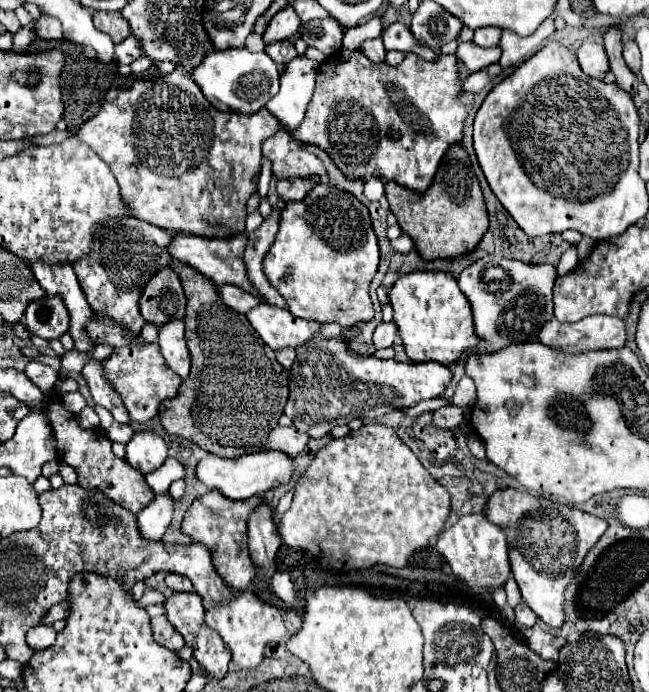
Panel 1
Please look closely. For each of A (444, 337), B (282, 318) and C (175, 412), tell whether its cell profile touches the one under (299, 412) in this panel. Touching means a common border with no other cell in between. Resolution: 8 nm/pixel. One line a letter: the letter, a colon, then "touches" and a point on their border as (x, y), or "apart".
A: touches (430, 361)
B: touches (307, 341)
C: touches (288, 390)

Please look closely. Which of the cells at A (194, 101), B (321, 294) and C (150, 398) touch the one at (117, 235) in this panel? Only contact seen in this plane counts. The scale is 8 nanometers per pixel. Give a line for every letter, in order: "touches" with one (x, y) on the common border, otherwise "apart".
A: touches (150, 223)
B: apart
C: touches (123, 326)

